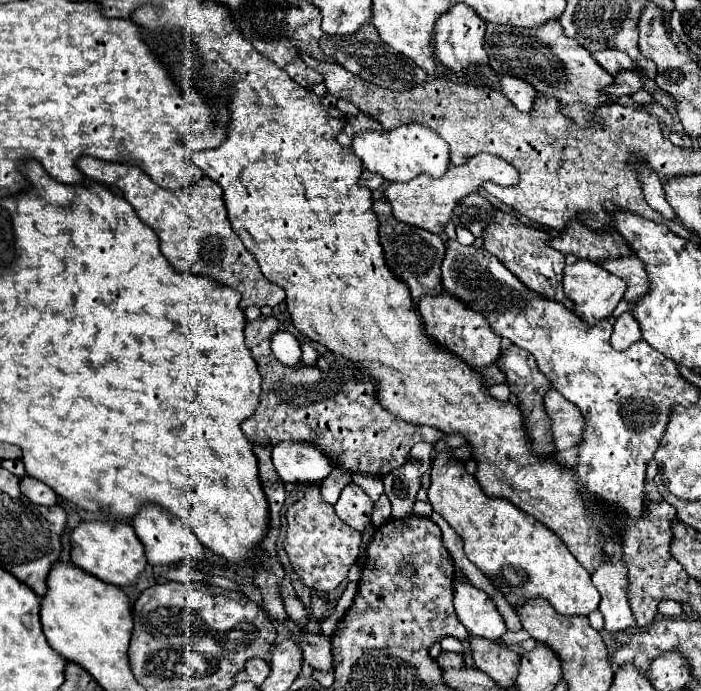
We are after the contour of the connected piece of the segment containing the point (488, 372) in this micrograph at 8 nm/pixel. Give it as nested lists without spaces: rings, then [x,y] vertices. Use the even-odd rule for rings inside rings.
[[[491,365],[491,369],[481,369],[481,375],[483,375],[483,385],[485,387],[491,387],[491,385],[497,385],[497,383],[505,381],[505,377],[497,369],[497,365]]]

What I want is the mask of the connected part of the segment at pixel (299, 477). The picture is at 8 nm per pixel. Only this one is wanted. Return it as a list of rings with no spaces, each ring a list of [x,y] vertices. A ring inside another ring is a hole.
[[[277,443],[271,447],[271,459],[277,475],[285,483],[319,483],[335,467],[311,443]]]

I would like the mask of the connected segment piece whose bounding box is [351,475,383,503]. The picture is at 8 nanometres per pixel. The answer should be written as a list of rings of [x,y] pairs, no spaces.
[[[351,475],[351,479],[361,485],[361,489],[373,499],[373,503],[379,499],[379,495],[383,493],[383,481],[377,477],[369,477],[369,475]]]

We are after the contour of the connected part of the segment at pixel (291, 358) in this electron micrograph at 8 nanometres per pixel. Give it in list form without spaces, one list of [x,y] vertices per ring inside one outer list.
[[[277,331],[271,337],[271,349],[275,353],[275,357],[279,361],[283,361],[285,365],[295,367],[301,361],[301,349],[299,349],[299,341],[287,333],[287,331]]]

